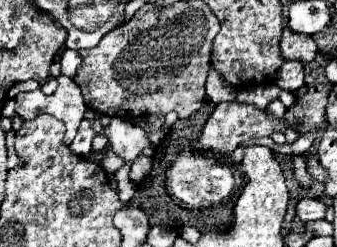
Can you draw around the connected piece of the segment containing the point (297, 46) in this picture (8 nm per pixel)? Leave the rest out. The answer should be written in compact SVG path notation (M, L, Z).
M286 27L280 37L280 53L286 61L300 61L302 65L308 65L318 55L318 47L312 37L290 33L290 27Z

